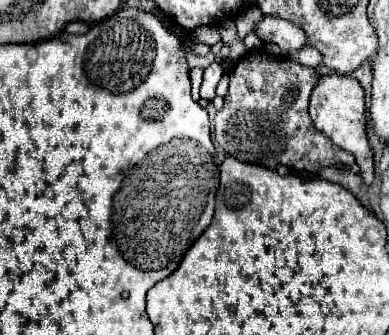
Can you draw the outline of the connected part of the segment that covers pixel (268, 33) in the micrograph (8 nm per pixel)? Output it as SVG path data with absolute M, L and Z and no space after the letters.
M266 16L258 24L256 34L264 42L272 42L272 44L280 46L280 50L286 54L298 52L304 46L308 46L308 36L300 26L296 26L294 22L272 18L272 16Z

